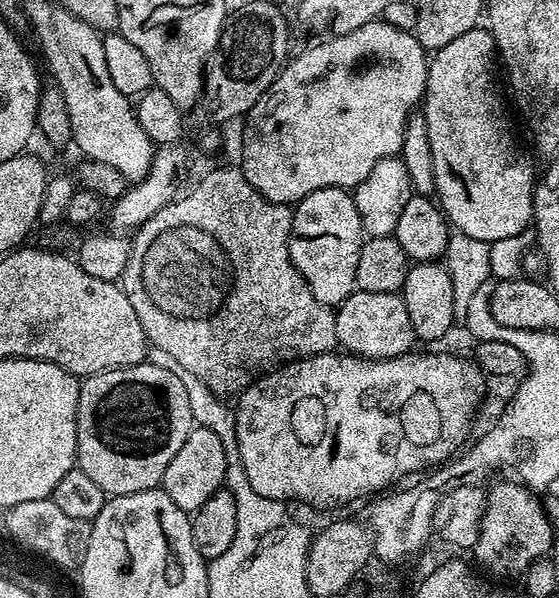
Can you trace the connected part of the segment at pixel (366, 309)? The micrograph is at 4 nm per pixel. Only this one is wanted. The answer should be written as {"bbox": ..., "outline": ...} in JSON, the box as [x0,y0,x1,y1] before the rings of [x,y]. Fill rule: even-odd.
{"bbox":[334,291,415,361],"outline":[[[355,291],[337,306],[334,318],[336,339],[347,354],[379,361],[385,357],[402,357],[415,348],[412,319],[408,319],[408,307],[404,307],[402,298],[397,293]]]}

